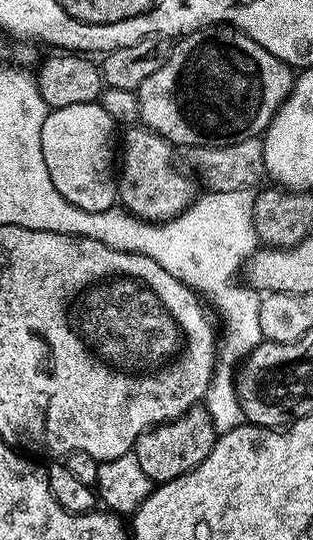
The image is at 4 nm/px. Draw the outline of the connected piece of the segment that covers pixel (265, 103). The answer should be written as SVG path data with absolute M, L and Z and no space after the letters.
M220 23L206 25L195 33L186 34L171 46L169 59L137 90L139 94L139 121L146 128L161 135L172 146L225 147L236 145L250 137L259 137L273 115L285 103L295 85L296 74L292 66L285 64L277 55L269 55L261 43L249 39L233 25Z

